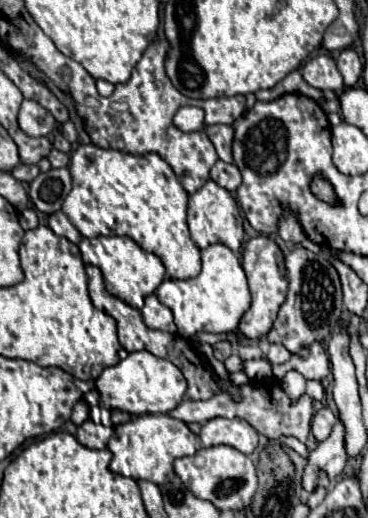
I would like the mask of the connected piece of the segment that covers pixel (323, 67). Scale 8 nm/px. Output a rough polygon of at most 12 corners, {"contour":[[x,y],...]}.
{"contour":[[317,54],[303,64],[303,80],[321,92],[343,90],[335,60]]}

